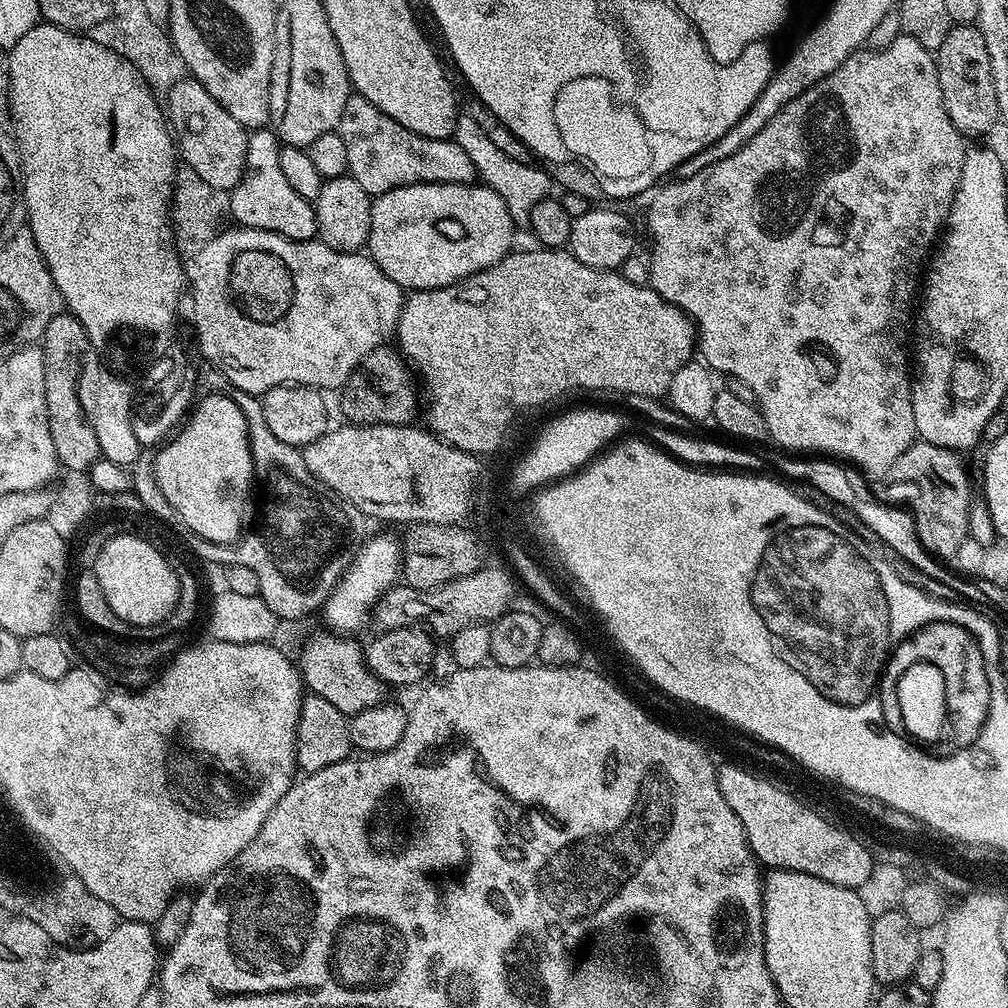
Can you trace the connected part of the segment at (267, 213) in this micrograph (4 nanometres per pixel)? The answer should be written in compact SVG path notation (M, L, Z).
M271 127L257 128L249 135L244 177L230 192L231 219L233 216L236 219L233 221L242 228L270 230L291 240L315 240L318 233L313 201L302 198L302 194L295 192L282 174L278 158L281 147L282 141Z

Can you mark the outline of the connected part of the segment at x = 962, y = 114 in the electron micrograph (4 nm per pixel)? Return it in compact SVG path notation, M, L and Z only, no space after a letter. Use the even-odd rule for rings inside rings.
M956 24L946 34L946 42L934 53L938 70L938 86L942 86L942 98L950 122L965 138L987 137L997 125L998 101L991 82L990 57L977 27Z

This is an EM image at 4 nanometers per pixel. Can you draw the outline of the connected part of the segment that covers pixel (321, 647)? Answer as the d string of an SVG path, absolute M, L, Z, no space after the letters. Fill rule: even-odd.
M331 630L323 631L310 637L300 652L298 667L305 689L311 695L326 698L330 706L334 706L343 716L349 718L362 710L370 710L385 703L386 685L368 669L362 644L351 635L337 634Z

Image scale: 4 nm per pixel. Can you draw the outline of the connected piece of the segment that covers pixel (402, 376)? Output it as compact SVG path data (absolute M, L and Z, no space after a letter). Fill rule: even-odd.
M392 346L375 348L360 367L350 374L350 378L339 389L340 412L352 426L366 424L407 424L411 425L416 416L416 407L421 407L418 395L418 380L399 351Z

